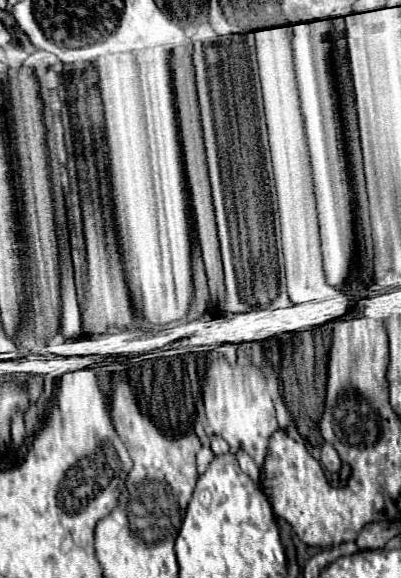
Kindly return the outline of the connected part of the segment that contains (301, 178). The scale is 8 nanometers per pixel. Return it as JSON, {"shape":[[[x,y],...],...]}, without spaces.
{"shape":[[[276,26],[256,30],[256,54],[258,60],[268,138],[272,152],[272,168],[278,196],[278,214],[282,226],[282,252],[286,266],[288,296],[294,304],[310,300],[326,300],[338,294],[338,290],[326,284],[322,270],[320,234],[316,218],[316,200],[310,174],[310,158],[306,154],[306,132],[302,126],[302,112],[298,102],[298,84],[294,78],[294,56],[290,26]]]}

